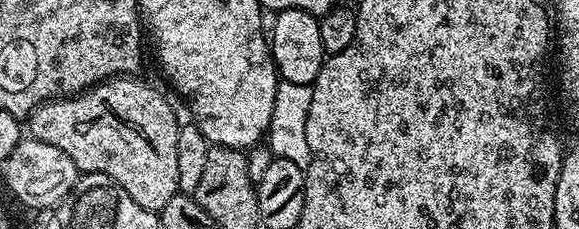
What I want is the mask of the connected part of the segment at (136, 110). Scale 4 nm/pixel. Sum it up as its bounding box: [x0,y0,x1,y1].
[28,74,180,213]

